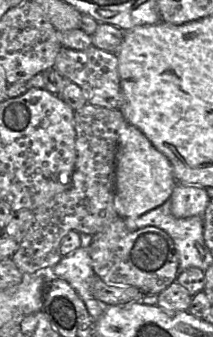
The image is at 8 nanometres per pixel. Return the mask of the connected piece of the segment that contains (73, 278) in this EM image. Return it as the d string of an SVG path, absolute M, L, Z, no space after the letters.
M80 247L70 255L63 257L48 274L66 280L75 289L94 321L102 315L105 306L110 306L104 305L92 295L95 273L88 248Z

